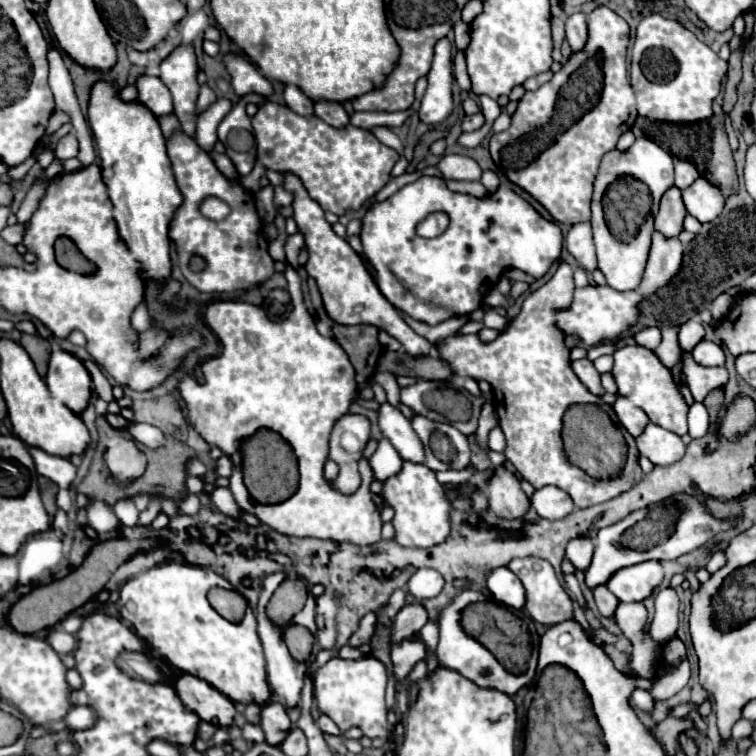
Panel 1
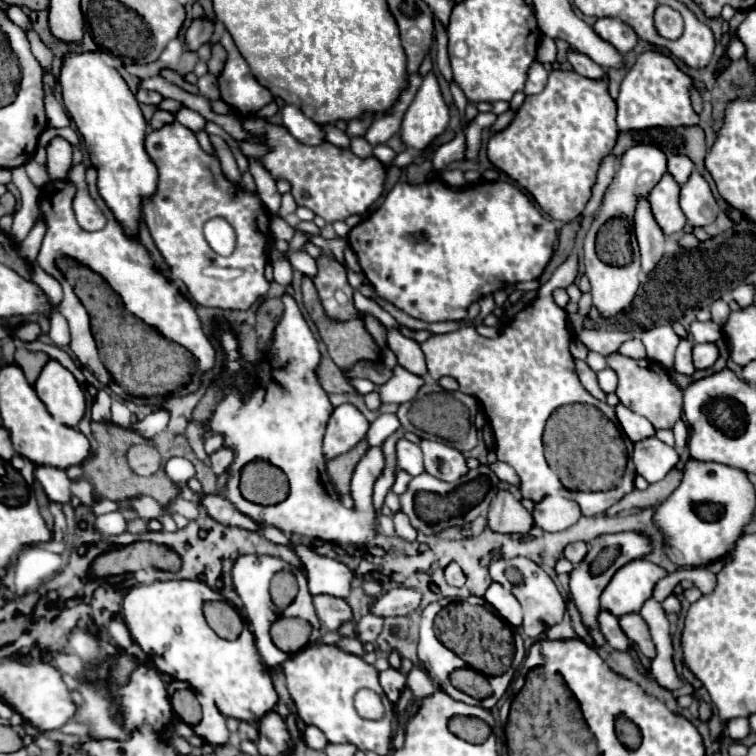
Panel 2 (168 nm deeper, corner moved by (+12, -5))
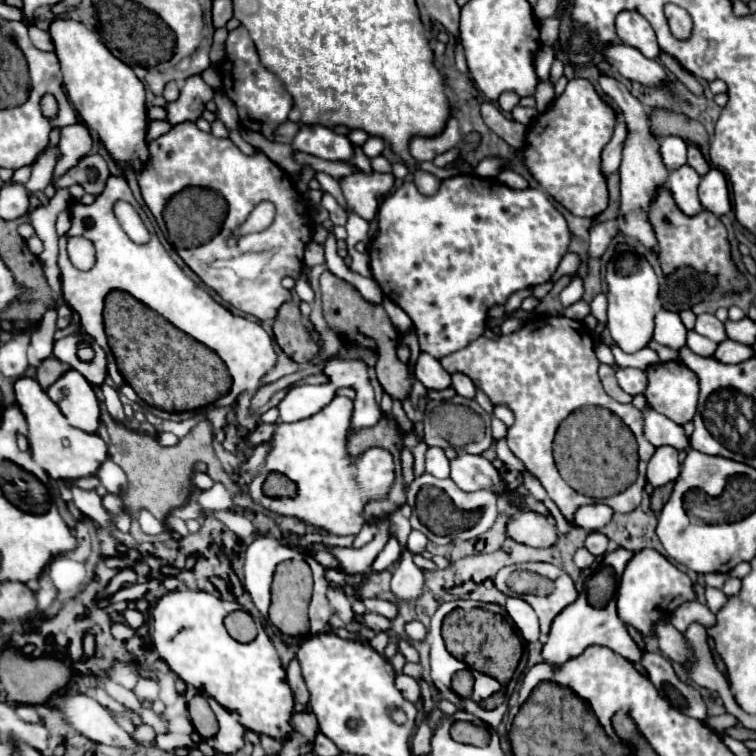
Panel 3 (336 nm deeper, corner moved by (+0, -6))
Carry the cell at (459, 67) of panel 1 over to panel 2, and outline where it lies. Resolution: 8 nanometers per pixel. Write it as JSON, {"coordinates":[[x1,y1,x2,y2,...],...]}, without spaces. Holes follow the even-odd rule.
{"coordinates":[[434,19,434,29,436,29,436,65,440,69,440,73,444,75,446,81,452,81,452,69,450,69,450,61,448,61,448,39,446,39,446,27]]}

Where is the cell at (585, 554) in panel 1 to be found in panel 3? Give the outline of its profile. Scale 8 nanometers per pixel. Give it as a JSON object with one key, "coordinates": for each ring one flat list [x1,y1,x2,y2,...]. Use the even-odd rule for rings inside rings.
{"coordinates":[[590,532,584,542,584,548,594,556,602,556,608,550,608,538,600,532]]}

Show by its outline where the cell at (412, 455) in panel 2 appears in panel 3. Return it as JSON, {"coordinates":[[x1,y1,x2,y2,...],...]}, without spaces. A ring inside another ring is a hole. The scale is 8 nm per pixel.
{"coordinates":[[428,448,426,450,426,472,436,478,448,478,450,466,448,466,448,458,444,456,442,448]]}

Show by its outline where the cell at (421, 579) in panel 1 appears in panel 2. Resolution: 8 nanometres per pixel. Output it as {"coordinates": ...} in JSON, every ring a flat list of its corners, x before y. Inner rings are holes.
{"coordinates":[[390,589,376,597,370,605,370,613,378,617,410,615,420,605,420,593,416,589]]}

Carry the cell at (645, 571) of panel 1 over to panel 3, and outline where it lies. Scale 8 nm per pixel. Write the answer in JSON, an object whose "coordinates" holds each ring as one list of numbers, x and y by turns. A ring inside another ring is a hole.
{"coordinates":[[640,550,632,556,628,562,620,586,618,586,618,616,640,630,644,636,652,634,652,624,658,620,668,620,672,612,686,600,694,600,696,594,692,590,692,580,688,574,678,570,674,564,670,564,662,554,656,550]]}

